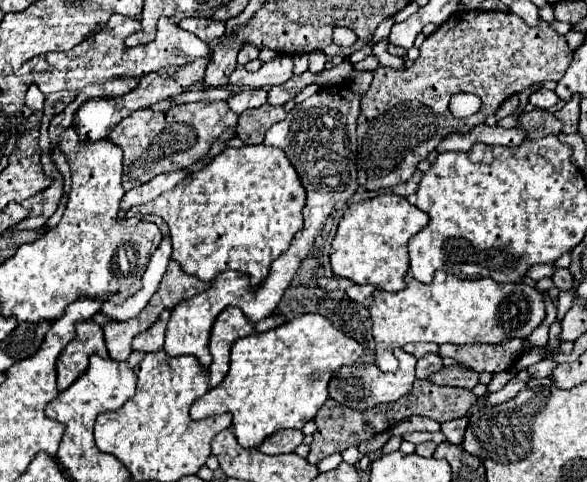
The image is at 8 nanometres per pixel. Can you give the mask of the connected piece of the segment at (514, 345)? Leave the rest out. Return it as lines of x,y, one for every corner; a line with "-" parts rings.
511,339
507,343
491,345
491,343
473,343
473,345
439,345
439,355
441,357
455,357
463,361
465,367
481,373
497,373
509,369
517,357
523,355
523,341
521,339

